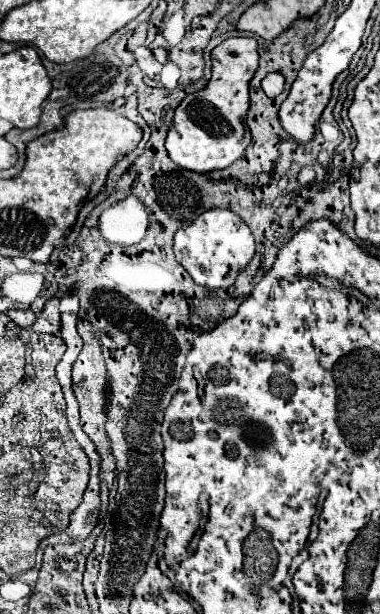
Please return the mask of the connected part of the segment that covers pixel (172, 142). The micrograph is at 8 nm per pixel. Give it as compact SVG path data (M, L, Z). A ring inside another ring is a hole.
M228 38L212 50L212 78L208 84L188 94L174 112L168 128L166 150L170 158L188 170L210 172L228 168L242 158L250 144L246 112L250 106L248 82L258 70L258 44L254 38Z

